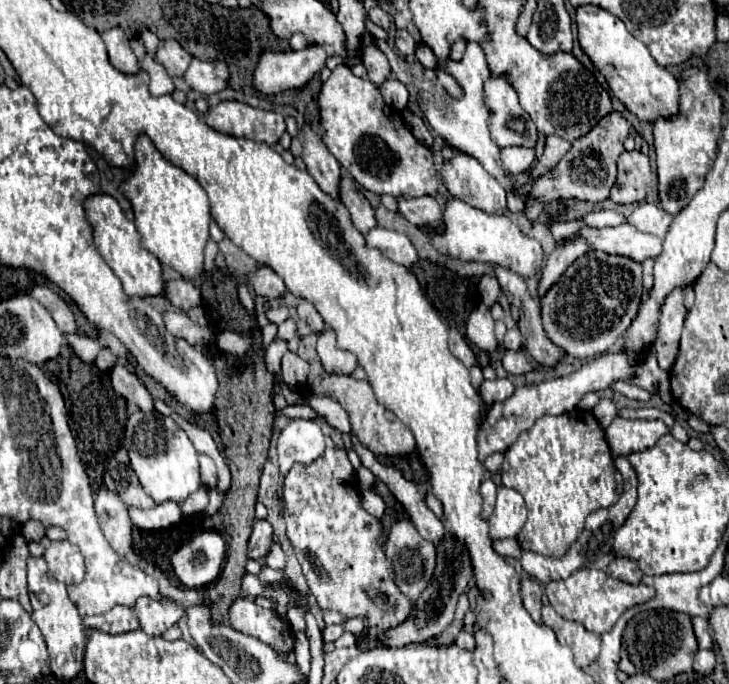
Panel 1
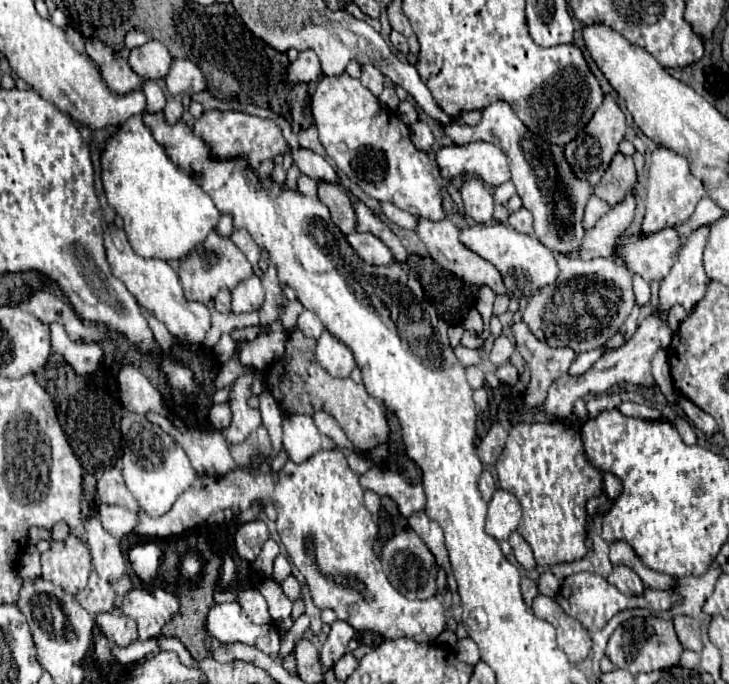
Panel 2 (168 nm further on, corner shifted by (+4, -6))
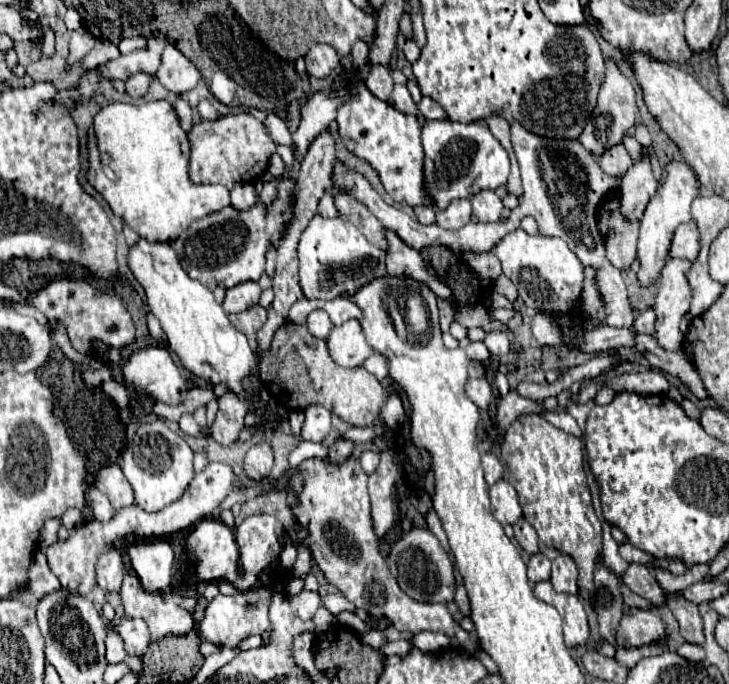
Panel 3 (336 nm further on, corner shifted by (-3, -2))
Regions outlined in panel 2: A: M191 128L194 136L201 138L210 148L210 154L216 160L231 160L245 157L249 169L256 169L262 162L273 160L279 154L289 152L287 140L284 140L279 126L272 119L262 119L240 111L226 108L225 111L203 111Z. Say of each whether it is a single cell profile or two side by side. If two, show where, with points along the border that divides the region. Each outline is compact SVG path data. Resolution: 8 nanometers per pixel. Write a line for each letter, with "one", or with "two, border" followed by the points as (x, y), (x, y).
A: one

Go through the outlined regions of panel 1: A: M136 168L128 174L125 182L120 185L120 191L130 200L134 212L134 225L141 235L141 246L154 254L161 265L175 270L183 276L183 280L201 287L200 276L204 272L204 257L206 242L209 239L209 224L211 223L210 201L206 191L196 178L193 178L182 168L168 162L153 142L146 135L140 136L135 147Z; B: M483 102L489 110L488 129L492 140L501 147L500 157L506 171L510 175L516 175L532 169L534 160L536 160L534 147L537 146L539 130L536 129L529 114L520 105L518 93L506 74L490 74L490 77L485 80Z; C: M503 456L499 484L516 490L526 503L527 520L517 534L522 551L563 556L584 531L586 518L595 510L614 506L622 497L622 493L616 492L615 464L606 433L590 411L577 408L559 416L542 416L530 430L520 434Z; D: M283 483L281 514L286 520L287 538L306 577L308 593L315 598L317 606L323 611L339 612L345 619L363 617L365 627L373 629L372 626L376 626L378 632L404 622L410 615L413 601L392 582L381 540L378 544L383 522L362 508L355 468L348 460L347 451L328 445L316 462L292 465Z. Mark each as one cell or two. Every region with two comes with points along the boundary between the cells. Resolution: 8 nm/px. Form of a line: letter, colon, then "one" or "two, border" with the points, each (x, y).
A: one
B: two, border (501, 147), (509, 145), (533, 147)
C: one
D: one

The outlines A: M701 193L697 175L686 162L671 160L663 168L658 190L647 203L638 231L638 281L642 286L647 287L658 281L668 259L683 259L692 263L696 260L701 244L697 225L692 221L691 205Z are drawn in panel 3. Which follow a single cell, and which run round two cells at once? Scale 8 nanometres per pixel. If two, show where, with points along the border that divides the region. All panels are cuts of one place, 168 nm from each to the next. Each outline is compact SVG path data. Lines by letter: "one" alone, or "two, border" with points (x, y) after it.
A: two, border (691, 221), (681, 223), (674, 230), (668, 247), (668, 258)

